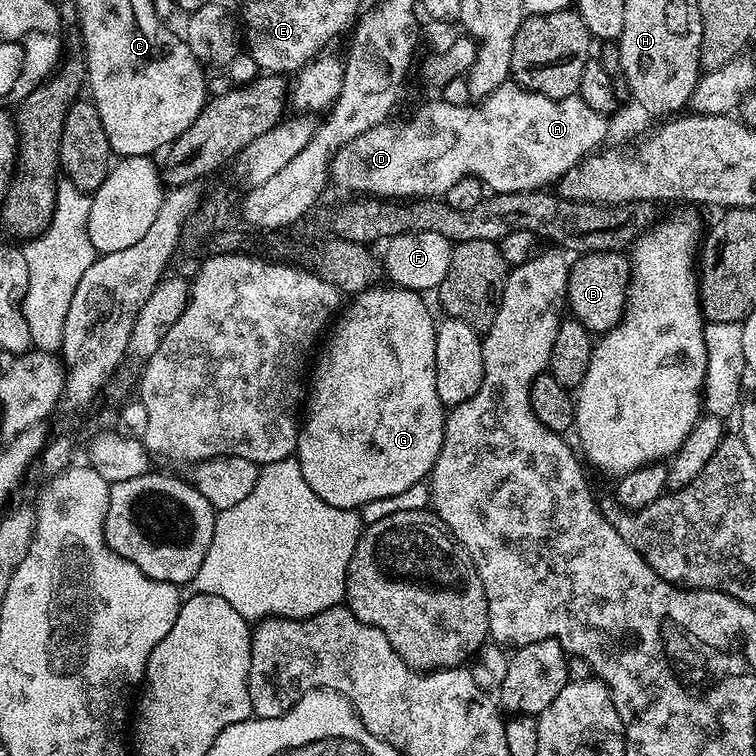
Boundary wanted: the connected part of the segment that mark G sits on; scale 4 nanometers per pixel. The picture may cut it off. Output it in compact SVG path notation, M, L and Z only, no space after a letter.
M395 286L384 287L367 288L365 292L355 293L349 299L352 300L349 304L347 301L346 307L339 313L338 319L331 325L330 331L323 341L324 349L322 349L322 344L310 372L310 391L306 396L306 411L303 413L302 423L298 428L294 456L302 466L302 478L306 478L306 482L310 482L310 490L314 490L314 494L318 494L318 498L322 498L322 502L326 502L330 506L360 510L363 509L363 504L376 504L379 500L392 500L395 496L410 491L423 476L425 479L431 473L434 462L442 450L446 409L438 398L438 386L434 382L434 342L436 341L437 321L432 320L432 312L424 305L423 298L425 297L419 291Z

